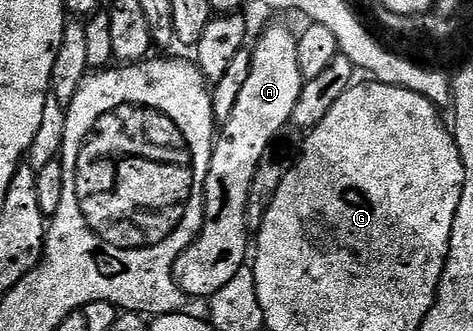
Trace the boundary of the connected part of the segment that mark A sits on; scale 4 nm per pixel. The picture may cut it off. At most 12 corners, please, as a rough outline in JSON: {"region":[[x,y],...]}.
{"region":[[268,26],[219,127],[204,226],[178,256],[211,299],[250,254],[247,200],[306,79],[297,35]]}

